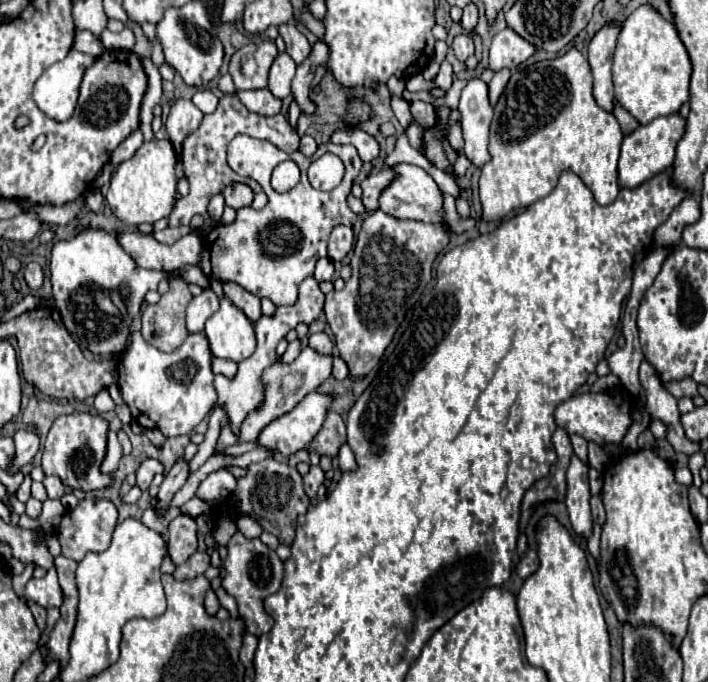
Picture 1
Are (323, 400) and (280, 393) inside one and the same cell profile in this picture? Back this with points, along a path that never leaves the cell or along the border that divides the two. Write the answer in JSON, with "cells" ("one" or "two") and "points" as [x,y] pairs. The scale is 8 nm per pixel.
{"cells":"two","points":[[258,441],[259,434],[263,431],[263,428],[266,428],[273,420],[280,418],[283,414],[291,412],[307,394],[318,391]]}

